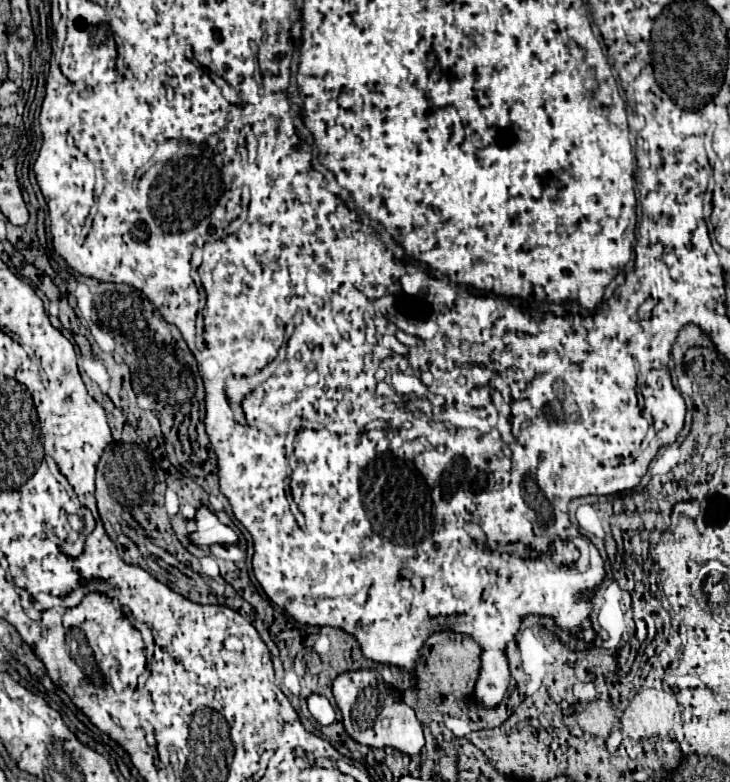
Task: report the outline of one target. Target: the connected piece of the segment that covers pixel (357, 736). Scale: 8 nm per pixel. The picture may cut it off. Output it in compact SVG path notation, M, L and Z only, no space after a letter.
M376 670L344 672L334 680L334 700L342 712L342 724L346 734L362 746L370 748L394 748L406 756L416 756L424 746L422 726L416 714L396 694L390 694L386 682Z

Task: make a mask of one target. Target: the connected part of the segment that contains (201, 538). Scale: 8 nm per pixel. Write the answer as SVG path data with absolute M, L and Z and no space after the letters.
M202 506L198 510L198 516L196 516L196 526L198 530L190 536L194 544L198 546L210 546L210 544L236 544L236 534L224 526L214 512L210 512L206 506Z

